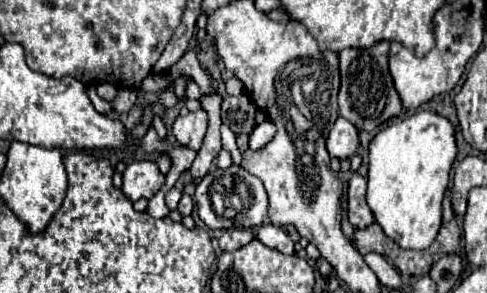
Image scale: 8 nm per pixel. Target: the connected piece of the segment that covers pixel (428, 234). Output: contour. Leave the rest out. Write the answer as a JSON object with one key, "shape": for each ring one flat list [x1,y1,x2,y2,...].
{"shape":[[418,111,410,119,382,129,372,139,366,201,384,235,398,247,422,251,436,239,442,223,442,197,454,159,454,127,448,119,430,111]]}

